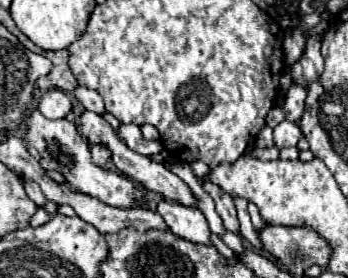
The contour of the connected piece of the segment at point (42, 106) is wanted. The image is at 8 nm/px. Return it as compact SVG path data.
M51 88L39 100L39 110L45 118L51 118L51 120L65 118L71 112L71 100L63 90Z

